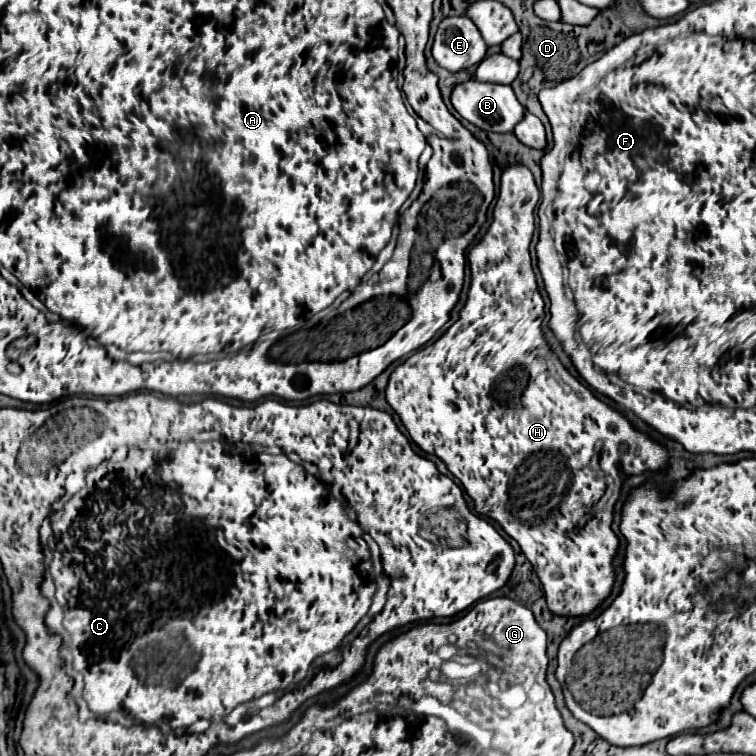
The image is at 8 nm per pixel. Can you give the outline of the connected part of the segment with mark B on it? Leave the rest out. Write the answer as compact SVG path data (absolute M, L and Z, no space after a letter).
M469 79L465 83L455 85L451 93L451 103L455 111L473 123L475 127L483 131L493 131L493 133L511 133L513 127L523 119L525 109L517 101L511 85L499 85L499 83L481 83L477 79Z

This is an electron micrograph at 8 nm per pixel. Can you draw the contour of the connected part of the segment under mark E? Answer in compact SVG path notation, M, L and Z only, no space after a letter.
M445 17L439 23L433 41L433 57L443 69L461 71L477 65L483 61L485 51L487 45L469 17Z

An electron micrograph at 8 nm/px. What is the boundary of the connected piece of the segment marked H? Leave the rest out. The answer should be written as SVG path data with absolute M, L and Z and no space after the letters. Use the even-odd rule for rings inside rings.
M509 165L503 169L501 173L501 187L499 187L499 199L497 205L493 209L493 221L485 233L485 237L471 247L469 251L469 267L471 267L471 287L467 293L467 301L459 313L459 319L433 343L423 347L421 351L417 351L415 355L411 355L405 363L397 365L395 371L389 377L387 389L385 389L385 397L387 403L393 407L393 411L399 415L401 423L405 425L405 429L409 431L409 437L413 439L413 443L429 453L429 455L437 455L447 469L453 473L453 477L457 477L463 485L463 489L467 491L467 495L473 499L475 503L475 511L479 515L487 515L493 521L497 521L503 531L513 537L523 555L531 561L537 577L543 583L543 591L545 591L545 599L549 609L555 615L565 615L565 617L587 617L591 615L613 591L613 583L615 583L615 567L613 567L613 559L617 555L619 549L619 537L613 533L611 529L611 511L593 511L593 507L599 503L599 499L605 495L607 491L607 477L623 483L627 477L631 475L643 475L643 473L667 473L669 469L669 451L665 445L657 443L655 439L651 439L649 435L637 431L633 427L633 423L621 415L619 411L615 411L613 407L609 407L607 403L603 403L601 399L595 397L595 393L585 387L583 383L579 383L565 367L563 363L557 359L557 355L551 351L551 347L547 345L543 331L541 331L541 323L545 317L543 311L543 299L537 291L537 281L535 281L535 273L531 267L531 255L529 255L529 243L535 231L535 205L539 201L539 189L535 185L535 179L531 175L531 171L525 165ZM621 447L627 447L625 451L621 451ZM529 513L535 513L537 519L523 519Z

